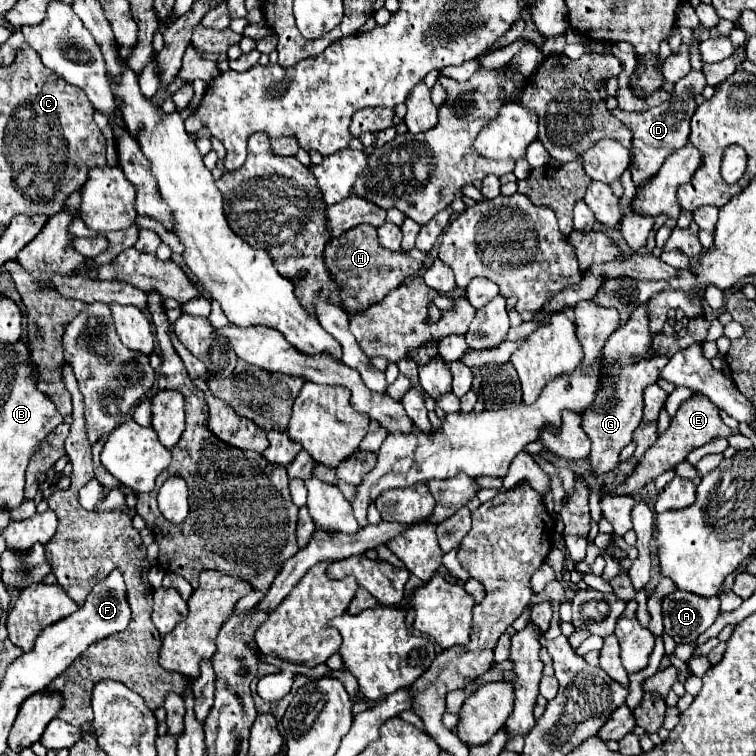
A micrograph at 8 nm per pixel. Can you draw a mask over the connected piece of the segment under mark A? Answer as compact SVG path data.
M688 591L670 593L662 599L664 609L664 631L676 643L692 643L696 641L718 617L720 599L700 597Z

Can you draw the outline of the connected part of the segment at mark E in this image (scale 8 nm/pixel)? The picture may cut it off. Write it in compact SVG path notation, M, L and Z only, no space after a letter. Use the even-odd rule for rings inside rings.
M694 393L690 399L686 399L676 415L672 417L670 421L670 427L656 439L656 443L644 453L644 457L640 459L638 467L634 469L632 477L628 477L626 483L622 483L620 489L616 489L616 493L620 495L630 495L634 491L638 491L644 483L656 479L660 473L666 473L670 469L674 469L678 463L682 463L686 459L686 455L702 445L706 445L708 441L712 441L714 437L728 437L732 431L730 427L722 421L720 417L720 409L706 397L706 395L700 395L700 393Z

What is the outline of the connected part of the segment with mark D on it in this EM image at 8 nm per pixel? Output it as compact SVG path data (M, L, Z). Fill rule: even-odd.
M690 69L690 73L686 77L676 81L672 97L668 99L668 103L664 101L658 107L652 107L648 111L638 111L638 113L626 113L622 109L612 109L612 115L616 115L620 121L624 121L634 131L634 143L632 145L638 149L634 165L630 167L634 185L640 185L642 181L652 177L660 169L664 159L686 143L686 139L690 135L690 119L698 107L696 95L700 95L704 87L706 87L704 71Z

